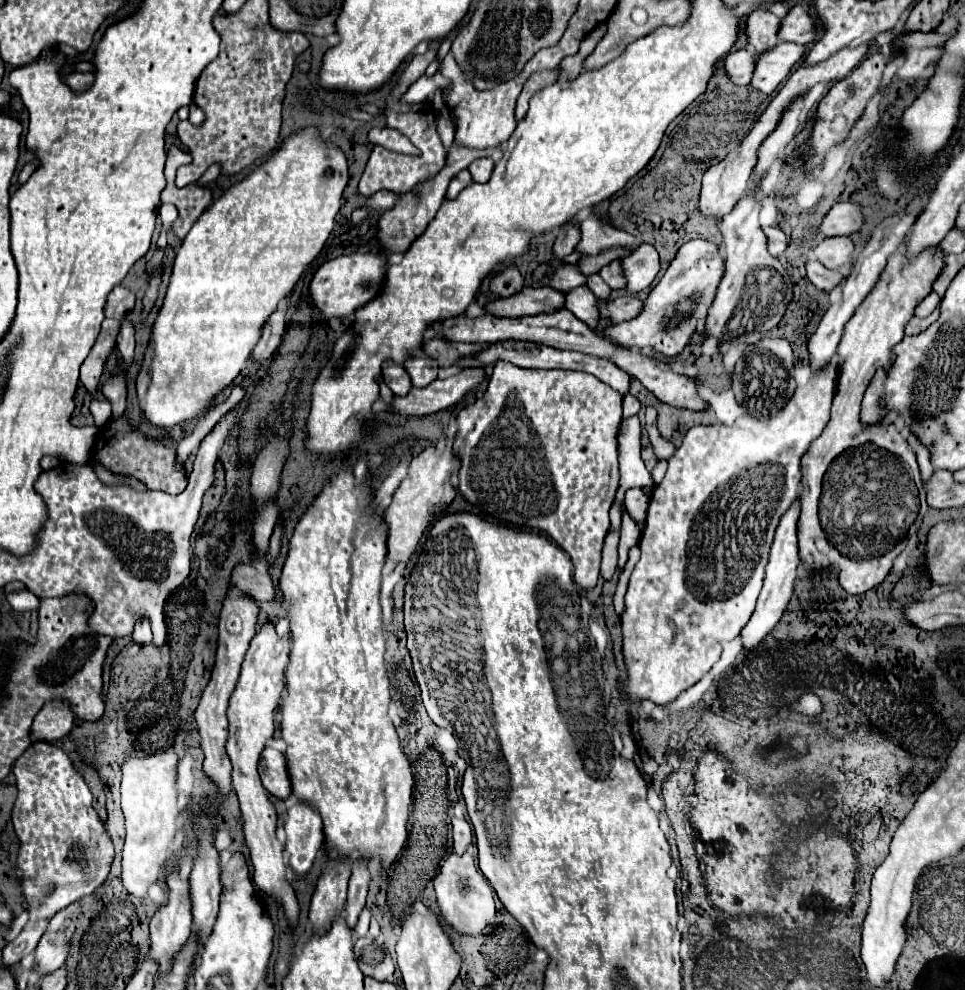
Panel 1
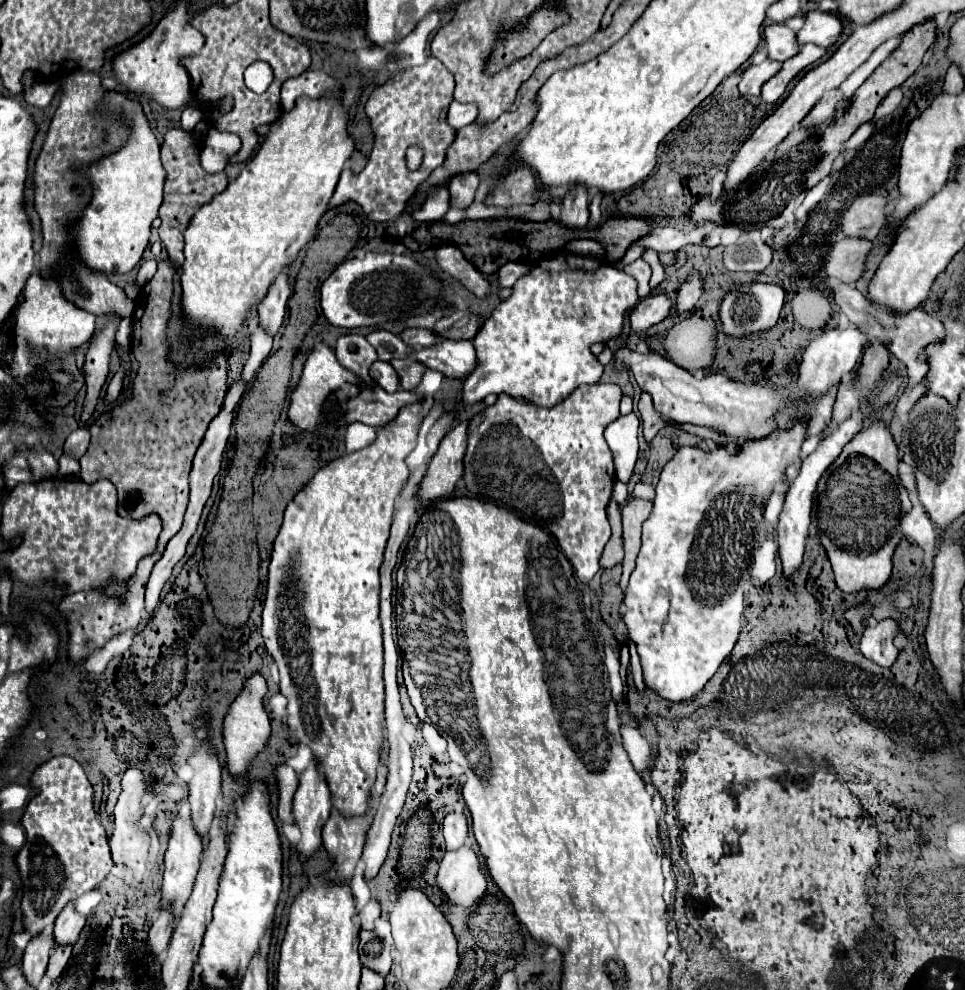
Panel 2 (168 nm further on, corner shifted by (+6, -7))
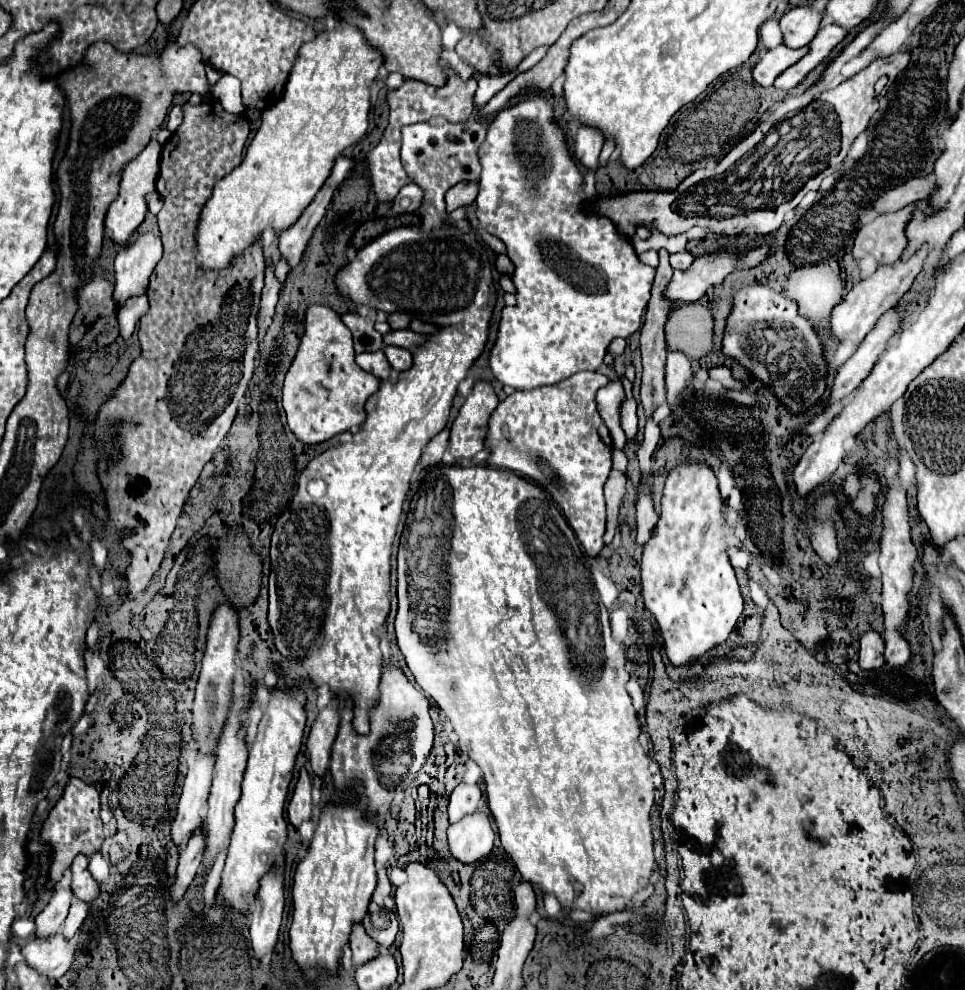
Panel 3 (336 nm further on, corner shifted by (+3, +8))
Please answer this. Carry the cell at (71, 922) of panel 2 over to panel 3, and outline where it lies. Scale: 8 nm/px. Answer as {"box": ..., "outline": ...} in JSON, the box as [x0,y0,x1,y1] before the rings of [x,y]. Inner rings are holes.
{"box":[72,853,100,901],"outline":[[[80,853],[72,863],[72,891],[76,899],[94,901],[100,893],[100,885],[88,871],[88,857]]]}

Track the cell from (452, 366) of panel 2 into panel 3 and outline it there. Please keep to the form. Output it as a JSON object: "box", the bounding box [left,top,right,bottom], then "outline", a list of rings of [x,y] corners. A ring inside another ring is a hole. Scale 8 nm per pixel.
{"box":[382,329,424,349],"outline":[[[404,329],[404,331],[392,331],[388,335],[382,337],[384,345],[396,345],[396,347],[404,347],[404,349],[412,349],[420,343],[424,343],[424,337],[410,331],[410,329]]]}

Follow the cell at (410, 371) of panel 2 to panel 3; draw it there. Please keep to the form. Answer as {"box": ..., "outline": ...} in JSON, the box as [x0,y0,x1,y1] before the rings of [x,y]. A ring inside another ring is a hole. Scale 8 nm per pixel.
{"box":[382,347,412,371],"outline":[[[384,347],[382,351],[394,371],[406,371],[412,367],[412,353],[410,351],[406,351],[402,347]]]}

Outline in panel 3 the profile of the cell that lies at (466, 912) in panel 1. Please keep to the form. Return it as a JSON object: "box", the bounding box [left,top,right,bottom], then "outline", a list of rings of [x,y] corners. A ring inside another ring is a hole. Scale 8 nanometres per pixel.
{"box":[448,811,494,863],"outline":[[[474,811],[448,827],[450,853],[462,863],[476,863],[488,857],[494,845],[494,829],[488,811]]]}

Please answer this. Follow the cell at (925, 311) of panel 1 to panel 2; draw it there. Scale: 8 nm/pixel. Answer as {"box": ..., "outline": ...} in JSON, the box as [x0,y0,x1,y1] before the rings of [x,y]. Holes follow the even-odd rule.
{"box":[827,278,943,388],"outline":[[[827,278],[827,288],[831,290],[833,300],[839,306],[839,310],[843,314],[847,314],[849,322],[853,322],[867,335],[869,344],[879,340],[879,338],[889,342],[889,350],[907,366],[907,376],[909,376],[907,378],[907,388],[913,388],[915,384],[919,384],[923,380],[923,374],[927,372],[923,350],[925,350],[925,346],[929,342],[935,342],[935,340],[939,340],[943,336],[943,324],[937,318],[927,316],[921,308],[917,308],[917,310],[913,310],[913,312],[909,312],[905,316],[889,316],[879,306],[875,306],[875,308],[873,308],[873,304],[869,306],[869,300],[857,288],[847,286],[841,280]]]}

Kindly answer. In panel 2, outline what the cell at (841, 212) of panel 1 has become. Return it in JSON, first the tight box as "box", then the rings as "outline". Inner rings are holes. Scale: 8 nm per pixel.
{"box":[841,196,887,240],"outline":[[[859,196],[843,214],[841,232],[845,236],[875,240],[887,224],[887,202],[883,196]]]}

